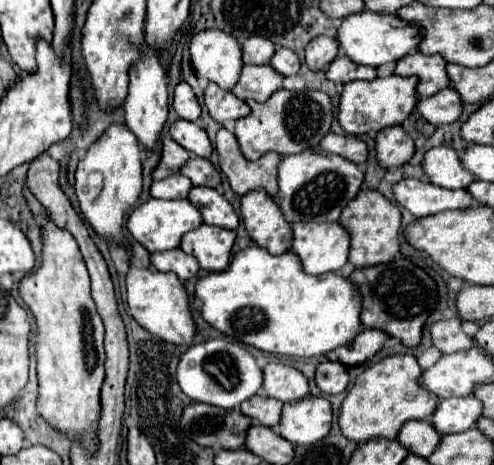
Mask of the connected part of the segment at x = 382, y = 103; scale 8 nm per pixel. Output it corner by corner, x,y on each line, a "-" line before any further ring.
390,75
390,77
378,77
374,81
350,81
344,85
344,93
340,95
340,105
338,105
338,121
342,129
350,135
364,135
370,131
380,131
390,125
400,125
412,109
418,103
418,77
400,77
400,75

